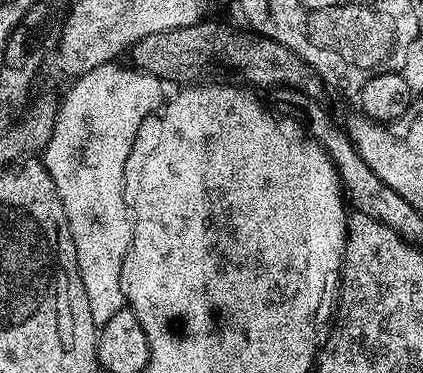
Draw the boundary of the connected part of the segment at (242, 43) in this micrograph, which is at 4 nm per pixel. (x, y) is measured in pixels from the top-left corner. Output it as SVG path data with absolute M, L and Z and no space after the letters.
M201 19L196 25L178 27L165 33L151 33L142 40L133 42L130 48L130 54L132 54L131 64L142 73L149 73L152 77L159 77L161 82L164 83L169 83L168 81L192 83L197 79L203 78L200 77L203 73L208 73L211 69L216 69L221 65L224 69L233 69L241 77L237 77L241 82L247 83L252 87L257 87L256 85L272 85L271 87L279 87L281 89L297 89L307 93L313 99L321 96L319 94L320 89L322 90L320 78L313 74L310 63L306 63L306 59L302 59L297 53L290 51L290 47L286 47L269 37L261 37L255 31L239 33L238 30L231 29L228 25L219 25L216 21L208 20Z

